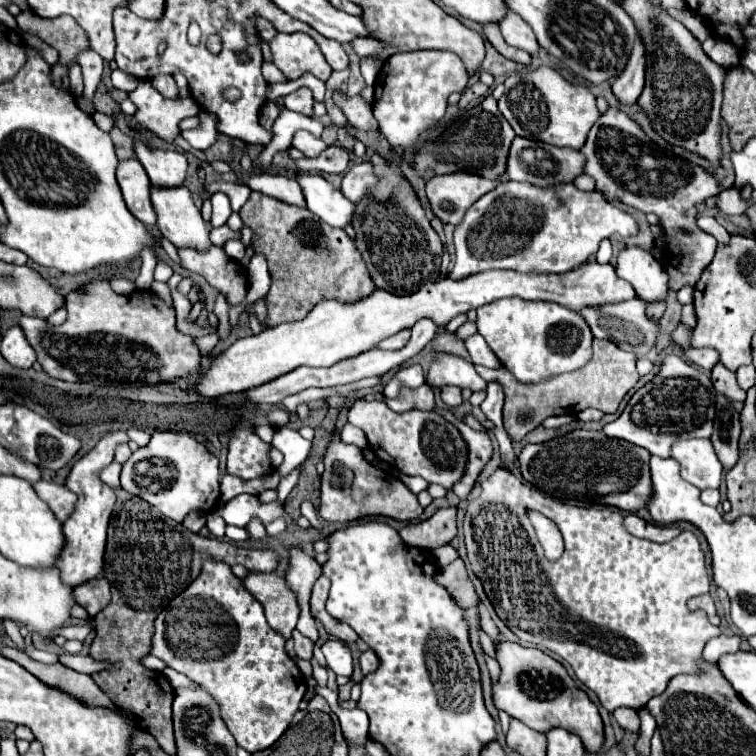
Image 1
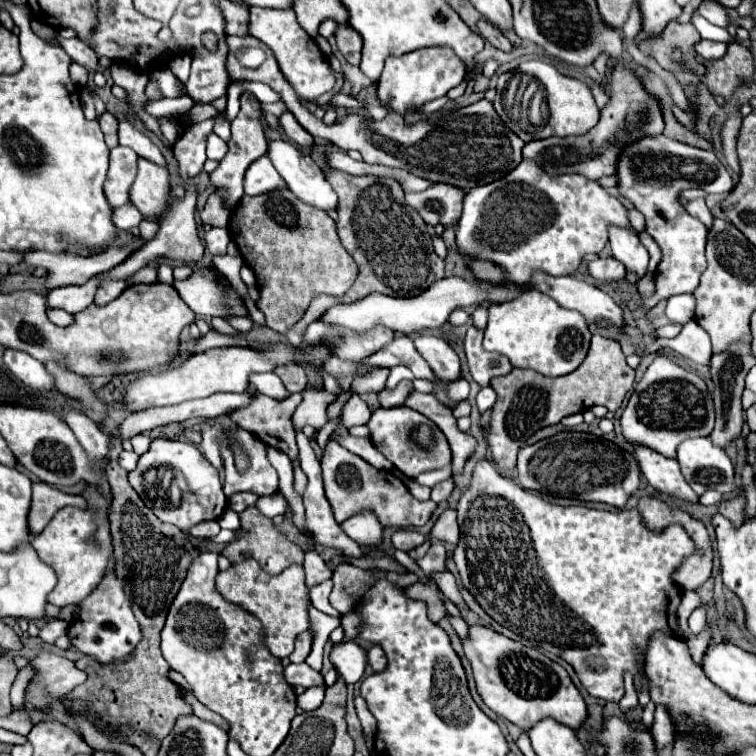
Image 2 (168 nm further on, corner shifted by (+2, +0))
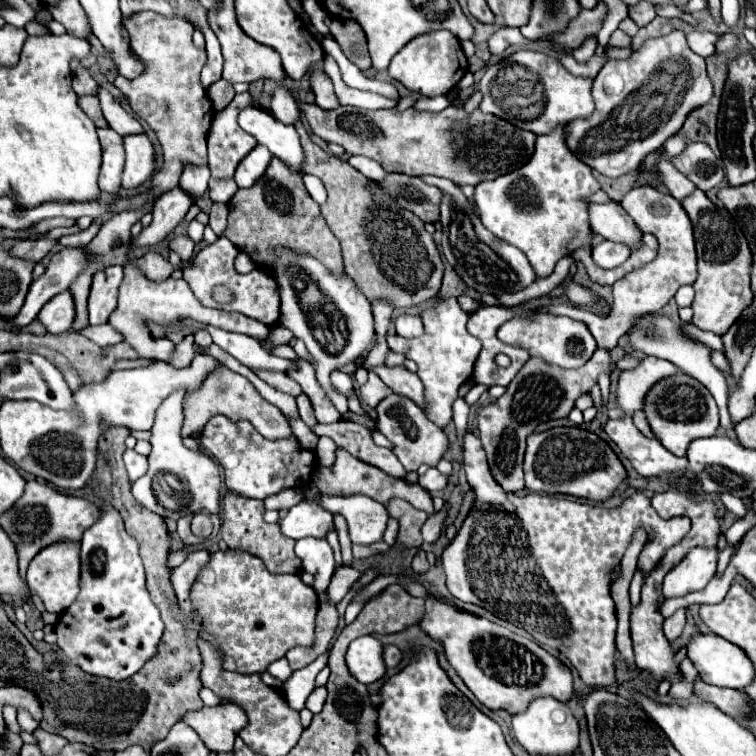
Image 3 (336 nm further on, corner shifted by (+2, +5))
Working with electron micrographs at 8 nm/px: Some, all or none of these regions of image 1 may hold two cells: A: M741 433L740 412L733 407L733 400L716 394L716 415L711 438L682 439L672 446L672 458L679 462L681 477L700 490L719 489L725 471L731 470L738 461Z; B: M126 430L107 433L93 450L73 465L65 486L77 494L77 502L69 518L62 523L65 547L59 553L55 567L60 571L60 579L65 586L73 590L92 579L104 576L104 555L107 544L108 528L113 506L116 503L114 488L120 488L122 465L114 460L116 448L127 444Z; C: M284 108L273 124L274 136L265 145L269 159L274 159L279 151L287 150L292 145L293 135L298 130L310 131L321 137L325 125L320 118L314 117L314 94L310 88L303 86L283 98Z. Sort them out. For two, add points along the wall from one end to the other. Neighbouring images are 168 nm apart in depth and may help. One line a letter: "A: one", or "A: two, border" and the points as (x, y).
A: two, border (710, 438), (713, 450), (725, 470)
B: two, border (113, 459), (99, 472), (99, 477), (113, 488)
C: two, border (284, 108), (299, 112), (313, 116)

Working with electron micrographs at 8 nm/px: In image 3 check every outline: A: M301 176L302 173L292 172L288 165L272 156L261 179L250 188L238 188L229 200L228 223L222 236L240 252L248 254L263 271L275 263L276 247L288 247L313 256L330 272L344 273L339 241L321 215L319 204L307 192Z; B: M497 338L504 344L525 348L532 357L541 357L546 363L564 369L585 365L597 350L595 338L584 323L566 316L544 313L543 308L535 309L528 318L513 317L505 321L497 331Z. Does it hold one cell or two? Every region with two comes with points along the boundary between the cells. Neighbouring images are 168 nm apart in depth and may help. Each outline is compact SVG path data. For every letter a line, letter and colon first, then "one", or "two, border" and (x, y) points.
A: one
B: one

